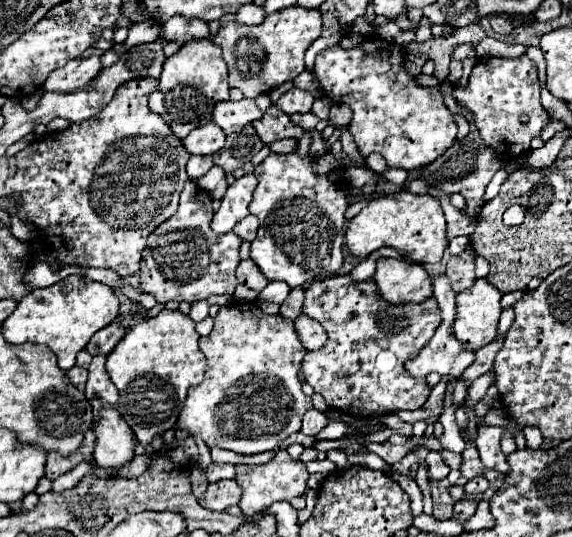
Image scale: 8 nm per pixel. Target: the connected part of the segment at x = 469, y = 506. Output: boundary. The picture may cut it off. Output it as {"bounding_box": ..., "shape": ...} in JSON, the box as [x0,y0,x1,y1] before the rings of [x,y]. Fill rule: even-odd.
{"bounding_box":[453,497,479,521],"shape":[[[465,497],[465,499],[461,499],[461,501],[455,503],[455,515],[453,515],[453,517],[457,517],[459,521],[467,521],[467,519],[475,513],[477,505],[479,505],[477,499],[469,499],[469,497]]]}

